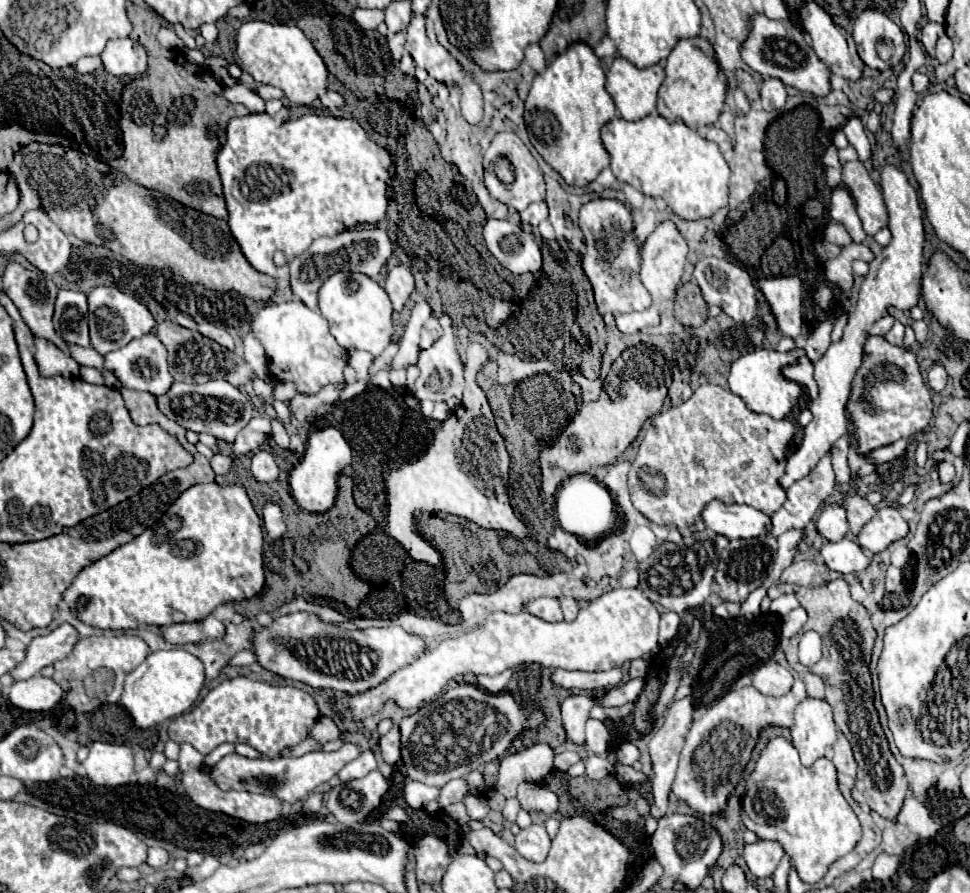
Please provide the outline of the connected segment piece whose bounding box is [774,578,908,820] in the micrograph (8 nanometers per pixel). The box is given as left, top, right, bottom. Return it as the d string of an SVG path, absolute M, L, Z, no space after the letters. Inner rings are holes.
M844 578L832 580L820 588L796 588L790 584L778 584L774 590L786 590L794 592L802 608L808 612L808 622L804 624L802 632L814 630L822 636L822 660L810 668L804 668L798 660L798 640L792 638L788 646L784 646L784 654L788 664L796 672L814 672L818 674L826 684L826 700L834 710L834 722L840 728L840 732L848 738L854 750L854 758L858 762L858 776L856 784L852 788L852 798L858 804L866 804L872 812L878 812L886 820L896 820L904 796L906 796L906 776L904 768L896 762L896 758L890 752L888 740L884 736L884 730L880 726L880 718L874 706L874 688L872 688L872 676L870 676L870 658L872 648L876 640L876 630L872 628L868 610L854 602L850 596L848 582Z

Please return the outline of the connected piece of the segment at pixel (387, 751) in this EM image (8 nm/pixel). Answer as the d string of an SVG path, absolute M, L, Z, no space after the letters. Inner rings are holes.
M394 726L384 738L380 738L380 754L386 764L396 764L400 760L400 730Z

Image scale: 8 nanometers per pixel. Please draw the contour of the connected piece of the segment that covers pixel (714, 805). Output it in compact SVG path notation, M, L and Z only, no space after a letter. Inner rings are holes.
M798 678L792 690L780 698L764 696L754 686L744 686L738 690L730 690L724 698L716 700L712 706L696 714L694 730L690 728L684 748L680 752L680 762L672 784L672 792L680 800L684 800L694 812L700 812L704 816L722 814L726 810L730 794L738 786L742 772L752 758L752 750L758 744L760 732L766 726L792 728L794 708L804 698L806 698L806 688L804 682ZM736 728L742 734L736 734Z

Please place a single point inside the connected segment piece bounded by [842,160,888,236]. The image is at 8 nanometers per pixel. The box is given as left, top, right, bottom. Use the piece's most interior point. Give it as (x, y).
(868, 199)

